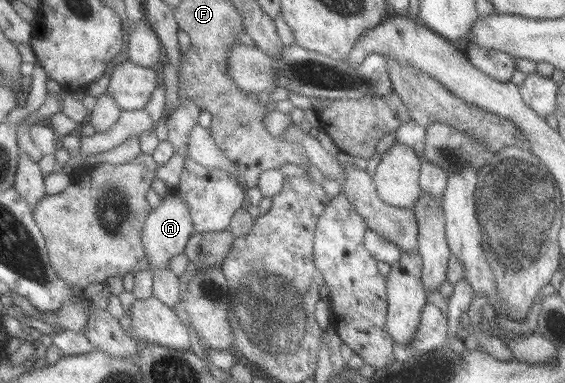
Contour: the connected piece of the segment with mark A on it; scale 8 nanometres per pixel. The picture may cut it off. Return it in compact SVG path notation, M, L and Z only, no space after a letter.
M175 189L171 195L163 198L160 205L152 209L152 212L145 221L144 244L146 255L150 268L160 268L165 270L169 268L171 258L181 254L186 249L191 236L195 233L195 224L192 220L192 214L187 206L186 200L181 198Z

